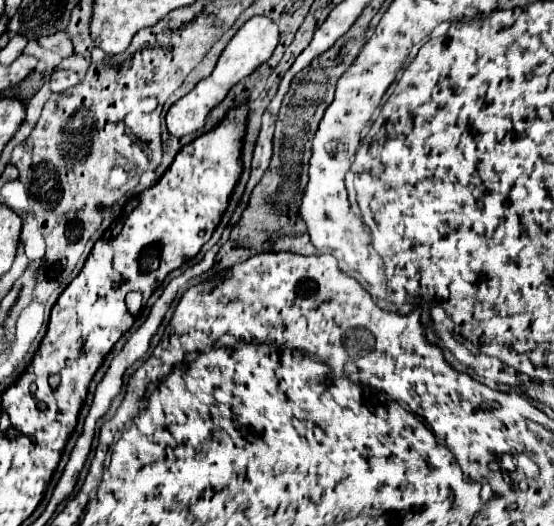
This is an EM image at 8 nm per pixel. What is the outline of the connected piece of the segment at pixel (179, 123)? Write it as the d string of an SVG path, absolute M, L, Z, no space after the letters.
M252 17L250 21L246 21L242 25L242 29L230 39L230 43L226 45L226 49L222 51L218 63L216 63L216 69L212 71L210 77L202 79L188 95L184 95L182 99L178 99L166 113L166 127L170 131L170 135L176 135L176 137L184 137L184 135L190 135L190 133L196 133L204 127L204 121L206 121L206 115L210 113L210 109L214 105L218 105L226 95L228 91L244 77L248 77L260 63L268 61L272 51L276 49L278 45L278 27L268 19L268 17Z

